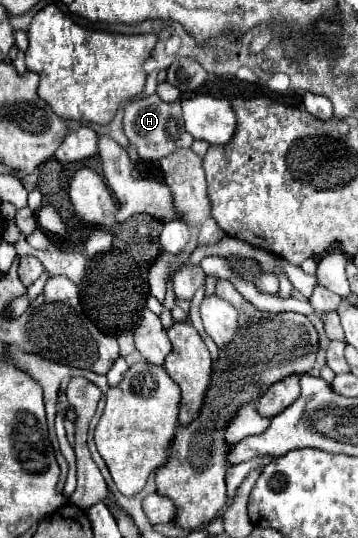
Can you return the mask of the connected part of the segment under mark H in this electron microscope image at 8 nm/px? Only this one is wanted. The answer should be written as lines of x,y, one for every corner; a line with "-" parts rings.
150,95
144,99
134,99
126,105
124,111
124,133
128,137
128,141
134,145
134,149
138,151
140,159
152,161
152,159
162,159
178,149
190,147
192,145
192,137
186,133
184,125
182,125
182,109
180,103
164,103
158,95

